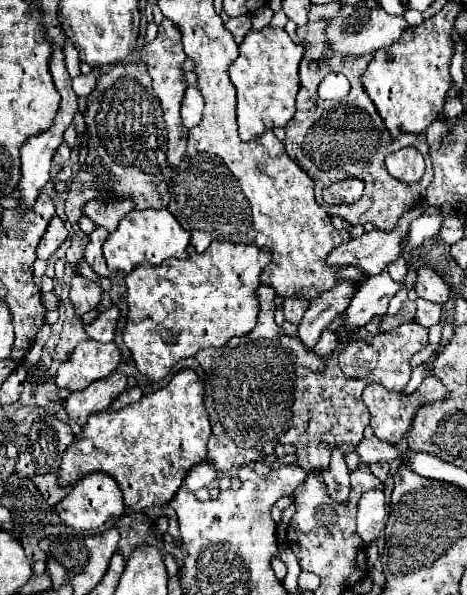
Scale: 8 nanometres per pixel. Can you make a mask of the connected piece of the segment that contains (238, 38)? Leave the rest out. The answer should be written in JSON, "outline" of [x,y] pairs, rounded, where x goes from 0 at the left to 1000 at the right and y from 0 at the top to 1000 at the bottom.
{"outline":[[[512,27],[512,30],[490,30],[490,37],[482,40],[486,50],[499,57],[503,71],[516,74],[520,64],[529,61],[529,54],[537,50],[537,30],[533,27]]]}

